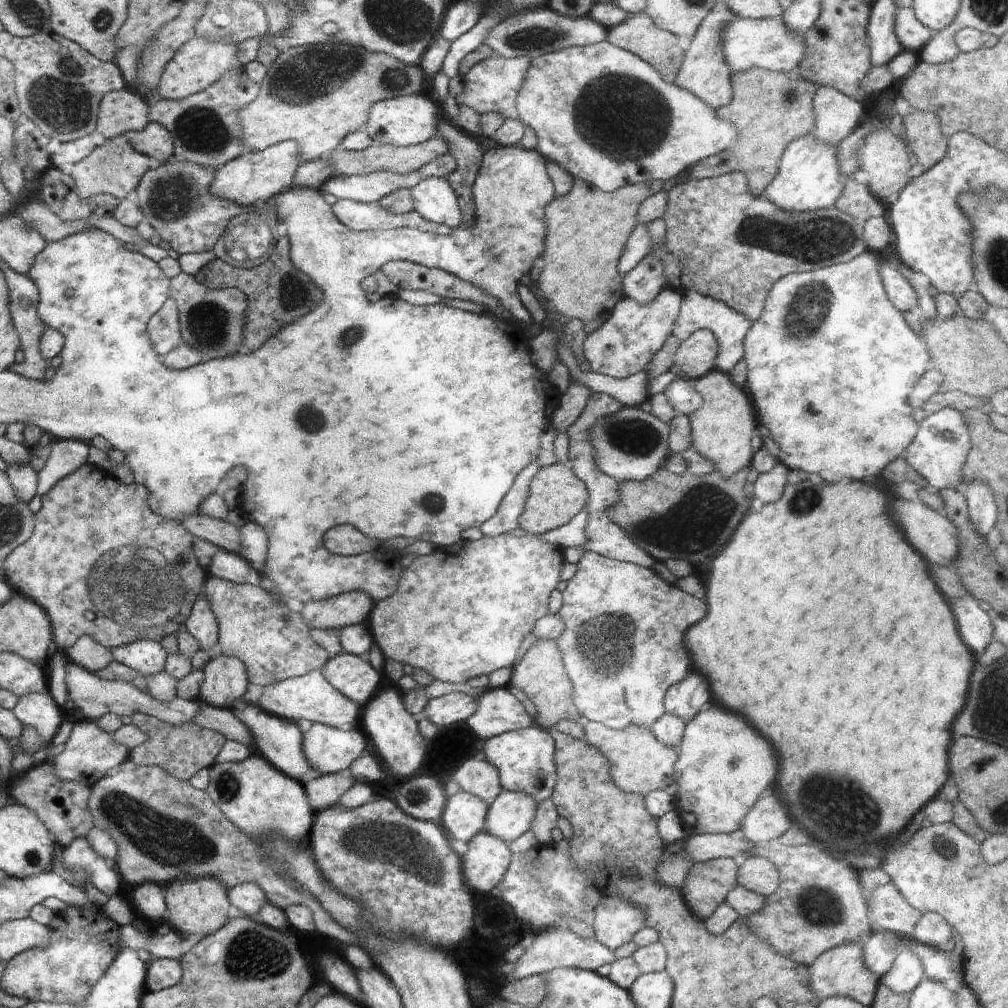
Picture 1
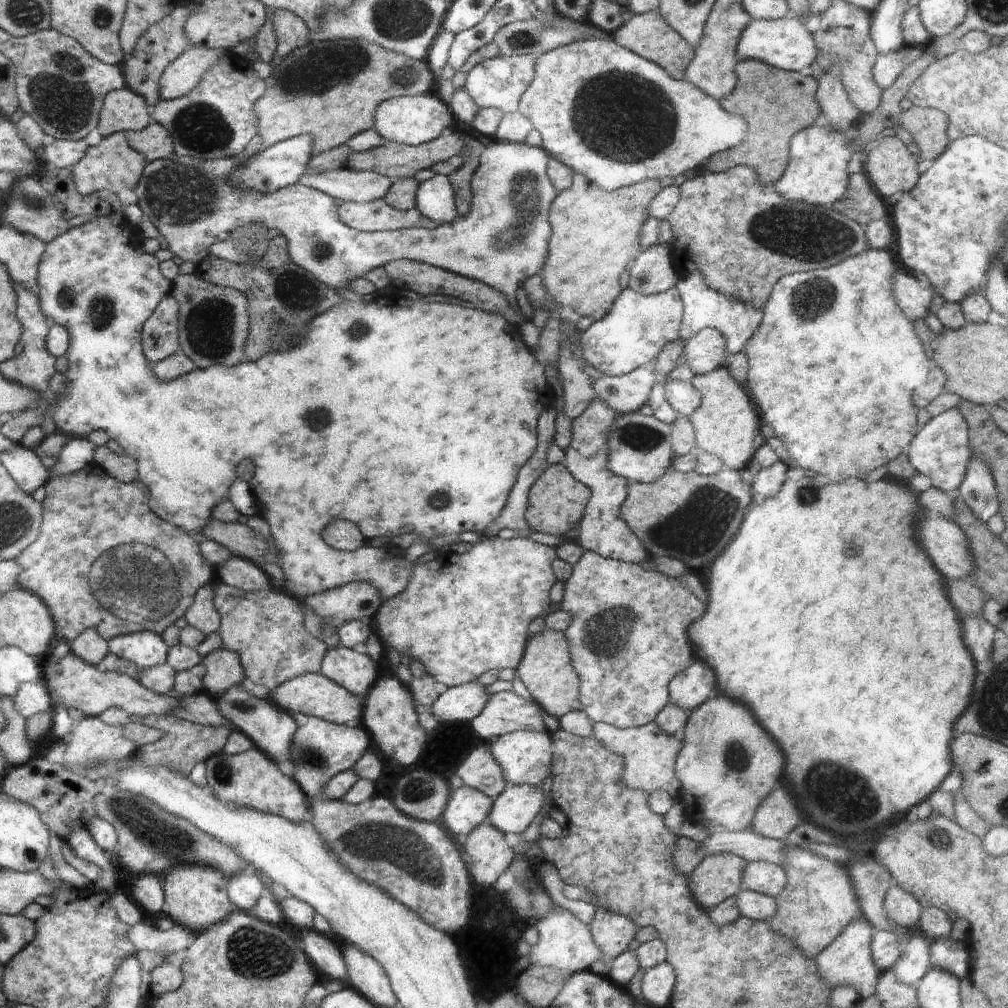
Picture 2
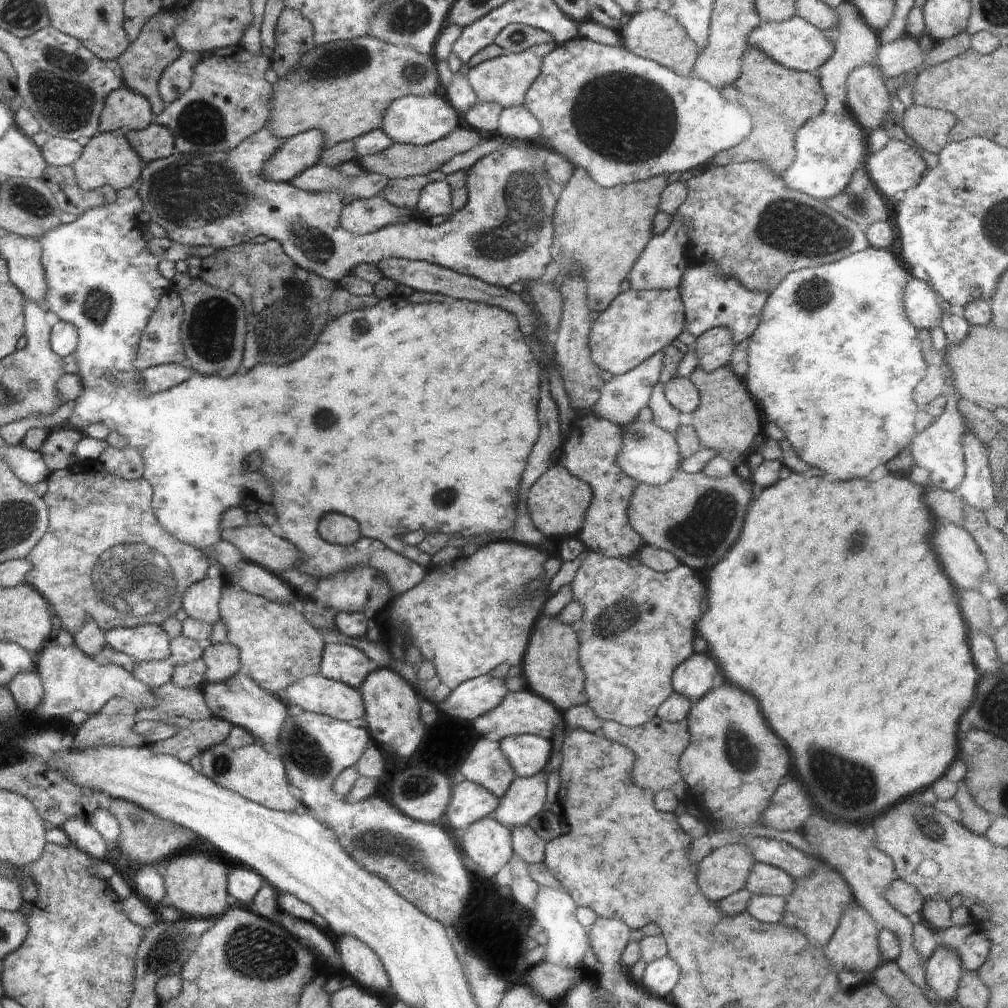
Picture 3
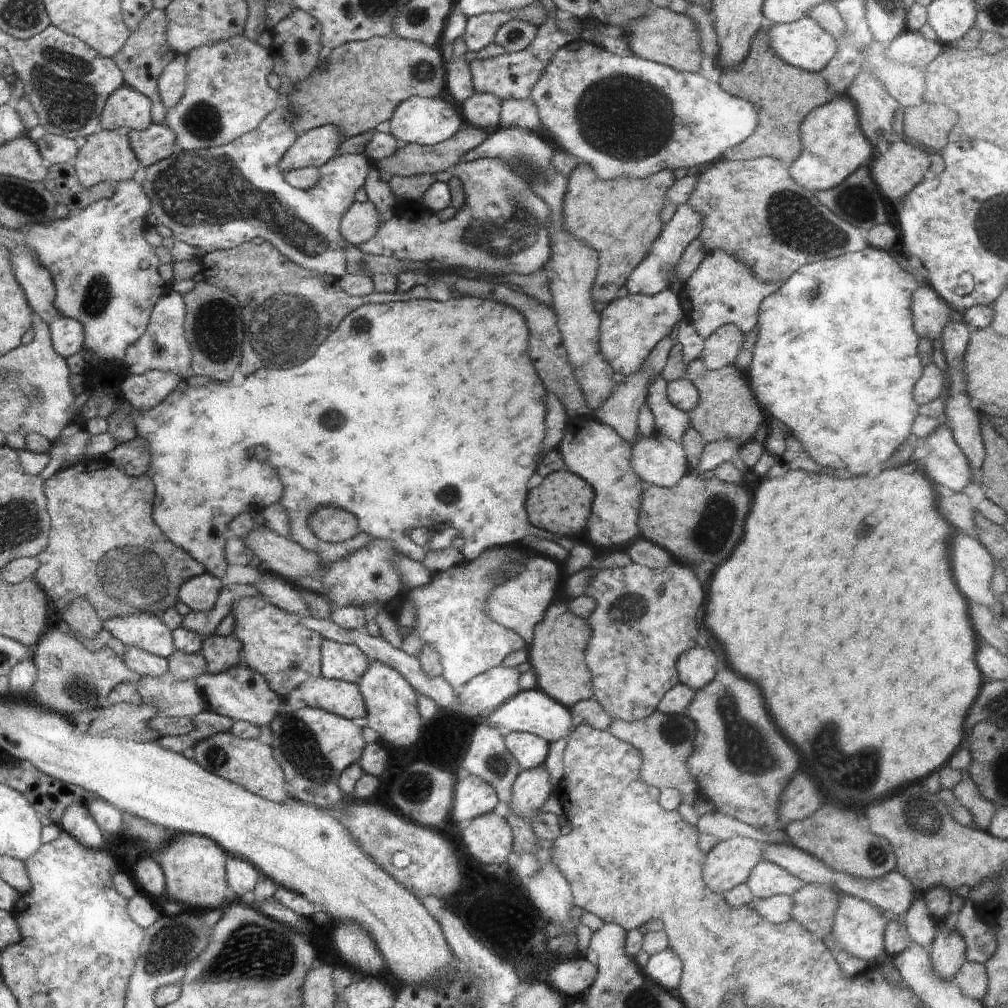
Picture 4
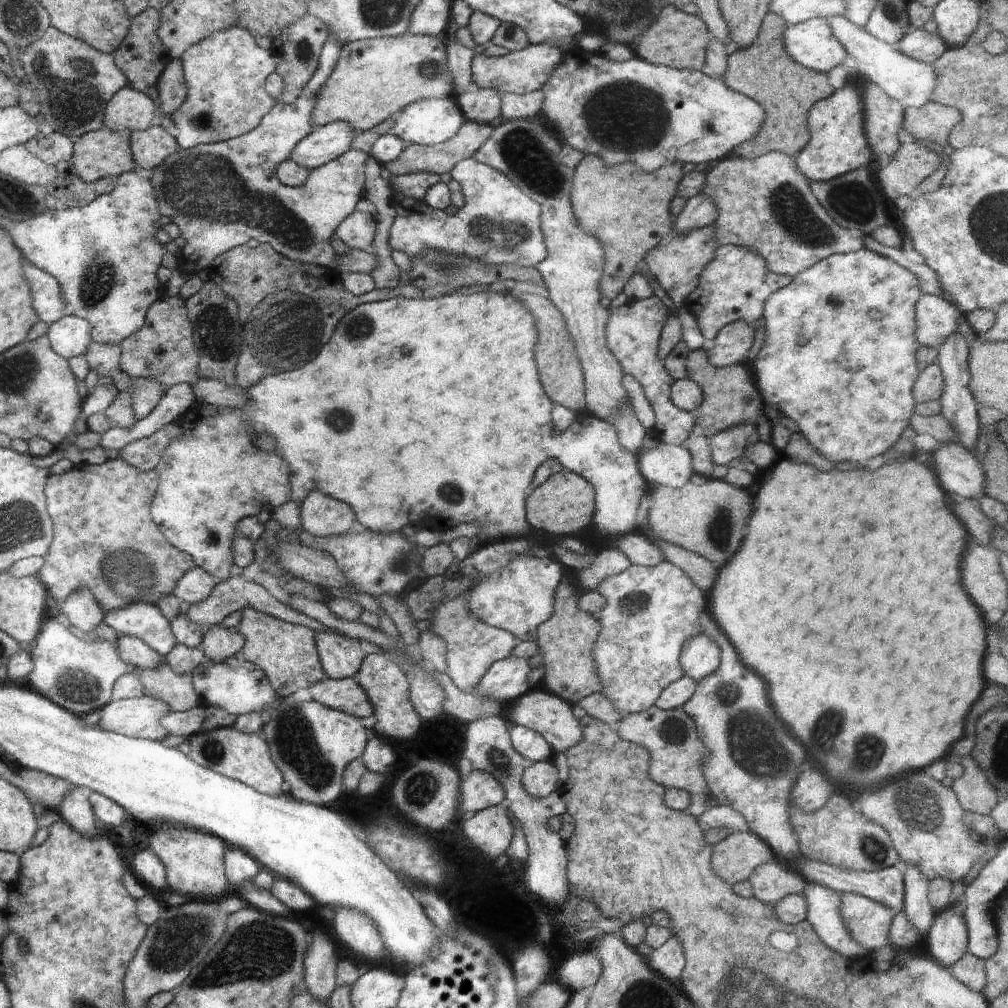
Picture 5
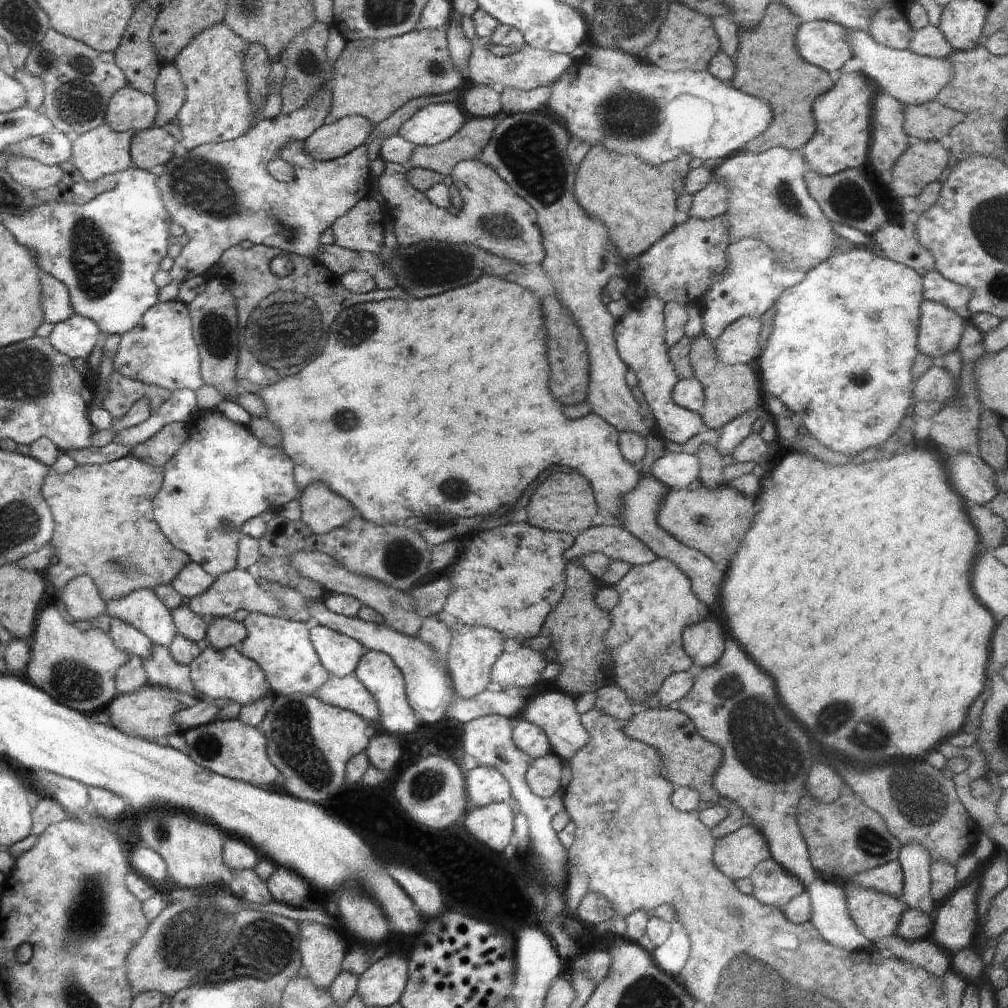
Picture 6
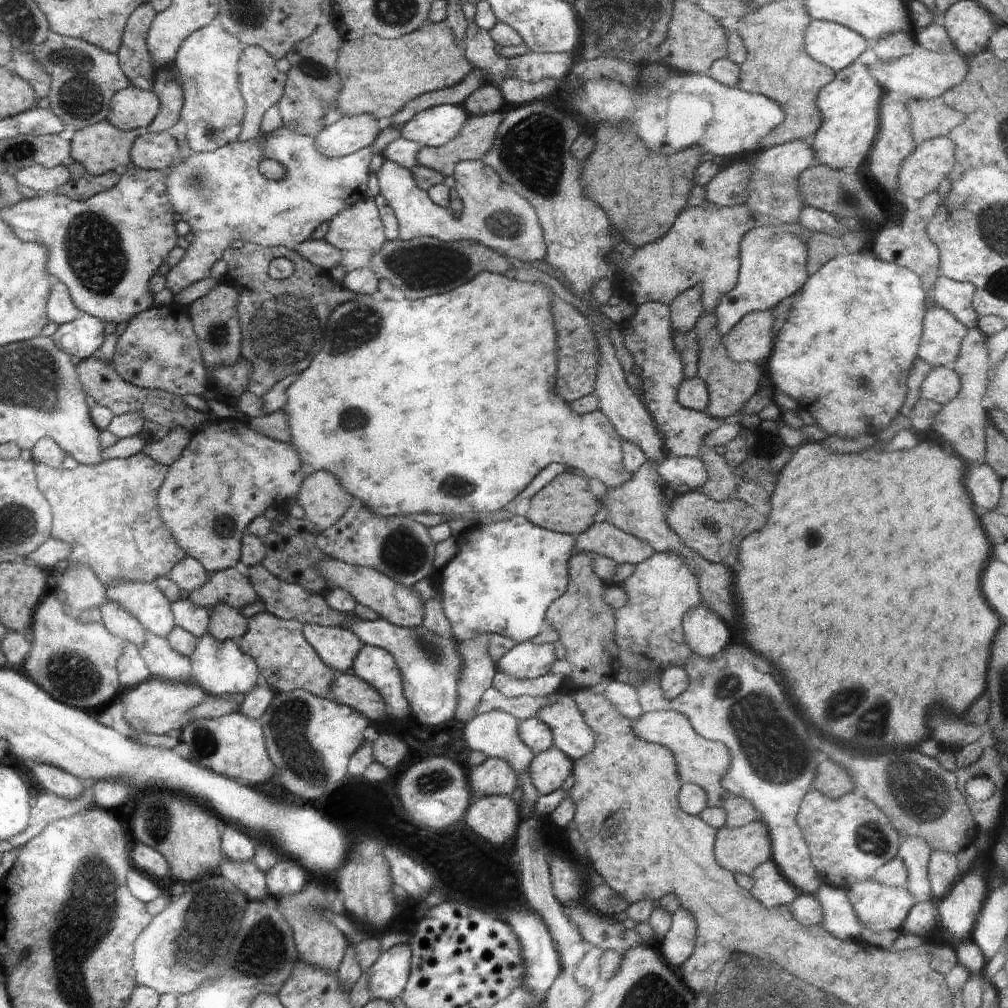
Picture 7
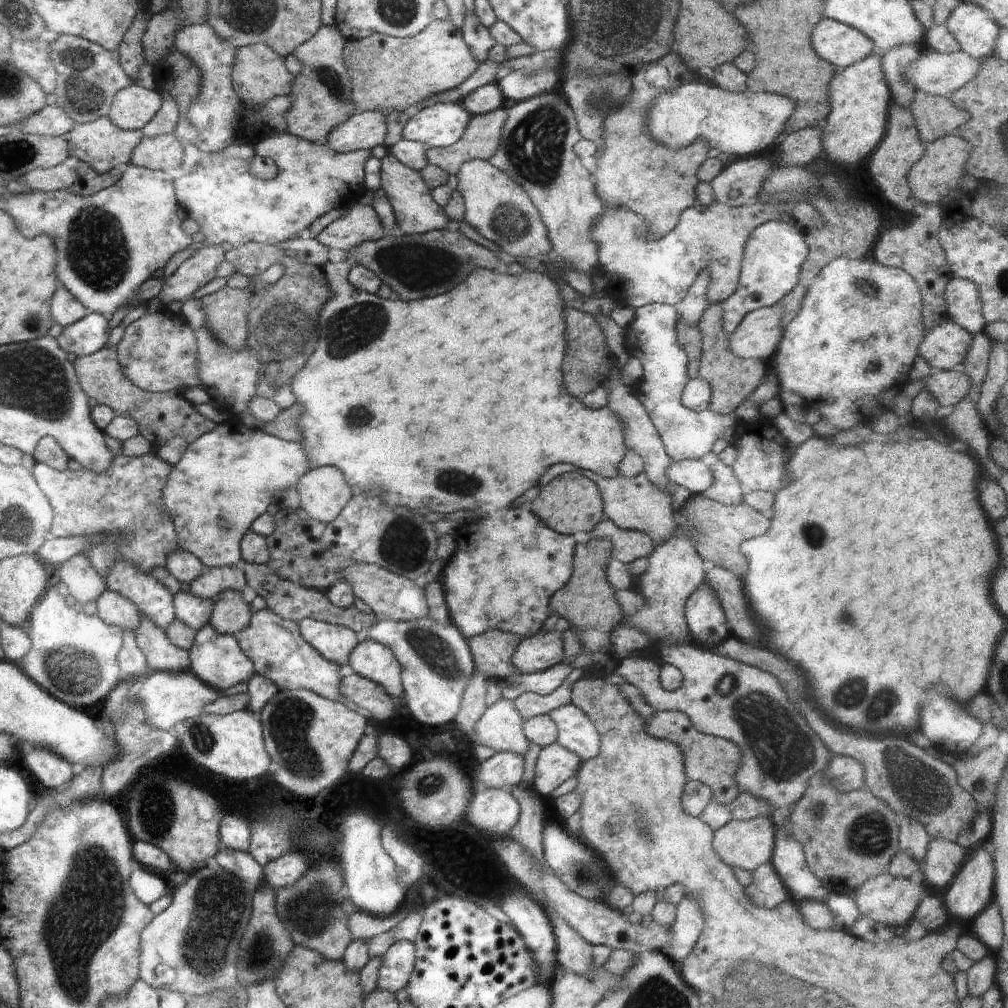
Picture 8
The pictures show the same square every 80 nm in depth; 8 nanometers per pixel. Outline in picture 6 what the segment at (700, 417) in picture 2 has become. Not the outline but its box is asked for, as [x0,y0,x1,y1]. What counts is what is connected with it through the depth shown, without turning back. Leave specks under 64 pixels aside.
[689,334,764,430]

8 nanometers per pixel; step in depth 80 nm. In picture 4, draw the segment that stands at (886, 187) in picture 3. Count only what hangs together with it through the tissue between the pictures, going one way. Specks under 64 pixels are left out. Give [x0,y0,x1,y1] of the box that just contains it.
[871,139,931,199]

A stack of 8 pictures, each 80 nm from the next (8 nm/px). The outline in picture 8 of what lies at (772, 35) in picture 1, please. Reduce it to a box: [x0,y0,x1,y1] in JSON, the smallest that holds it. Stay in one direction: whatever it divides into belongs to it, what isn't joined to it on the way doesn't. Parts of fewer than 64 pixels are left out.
[811,18,875,70]

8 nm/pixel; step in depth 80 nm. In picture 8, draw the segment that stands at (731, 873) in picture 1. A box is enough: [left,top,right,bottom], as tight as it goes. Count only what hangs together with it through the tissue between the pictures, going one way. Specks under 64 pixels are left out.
[713,815,776,871]

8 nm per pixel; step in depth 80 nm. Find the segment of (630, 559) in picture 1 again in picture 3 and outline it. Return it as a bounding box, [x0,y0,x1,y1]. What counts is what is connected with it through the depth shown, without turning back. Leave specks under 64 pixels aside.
[528,411,643,594]

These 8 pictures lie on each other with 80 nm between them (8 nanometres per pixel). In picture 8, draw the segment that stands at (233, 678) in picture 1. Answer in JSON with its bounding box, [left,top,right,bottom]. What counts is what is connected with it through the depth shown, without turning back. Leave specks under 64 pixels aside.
[209,590,253,634]

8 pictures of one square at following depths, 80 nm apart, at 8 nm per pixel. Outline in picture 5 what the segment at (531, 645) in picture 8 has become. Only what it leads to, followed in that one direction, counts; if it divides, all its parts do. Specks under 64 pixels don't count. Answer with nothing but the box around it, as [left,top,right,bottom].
[475,655,532,701]

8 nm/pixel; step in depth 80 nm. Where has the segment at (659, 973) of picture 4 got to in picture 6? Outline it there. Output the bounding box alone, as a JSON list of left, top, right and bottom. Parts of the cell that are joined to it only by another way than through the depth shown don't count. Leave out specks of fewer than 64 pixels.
[652,919,691,977]

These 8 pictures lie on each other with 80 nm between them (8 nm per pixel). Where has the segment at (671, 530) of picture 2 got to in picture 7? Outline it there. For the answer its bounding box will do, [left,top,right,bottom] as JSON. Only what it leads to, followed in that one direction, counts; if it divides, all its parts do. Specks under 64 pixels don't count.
[666,490,764,569]

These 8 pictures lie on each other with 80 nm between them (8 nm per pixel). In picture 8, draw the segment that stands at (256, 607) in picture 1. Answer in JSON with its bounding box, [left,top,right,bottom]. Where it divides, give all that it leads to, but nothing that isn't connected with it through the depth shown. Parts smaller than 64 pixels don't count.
[233,608,358,711]

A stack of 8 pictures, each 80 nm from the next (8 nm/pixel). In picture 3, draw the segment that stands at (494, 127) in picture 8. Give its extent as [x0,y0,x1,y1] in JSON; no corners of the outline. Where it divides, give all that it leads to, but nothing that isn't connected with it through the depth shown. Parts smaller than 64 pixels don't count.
[357,128,482,179]

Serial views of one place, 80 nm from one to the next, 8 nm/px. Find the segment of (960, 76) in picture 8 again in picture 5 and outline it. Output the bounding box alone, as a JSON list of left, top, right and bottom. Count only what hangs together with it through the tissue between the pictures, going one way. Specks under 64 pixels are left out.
[828,17,936,110]

